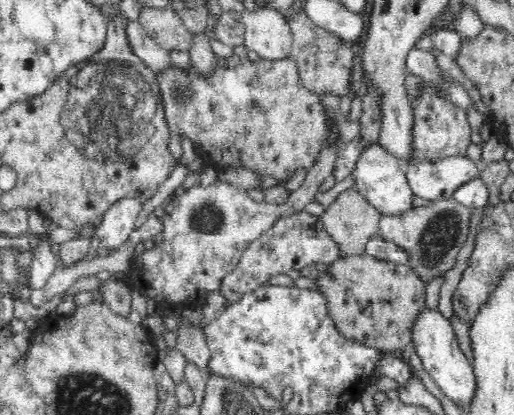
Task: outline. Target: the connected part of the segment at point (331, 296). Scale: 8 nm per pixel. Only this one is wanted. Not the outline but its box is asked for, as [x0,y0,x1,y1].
[316,253,426,353]

